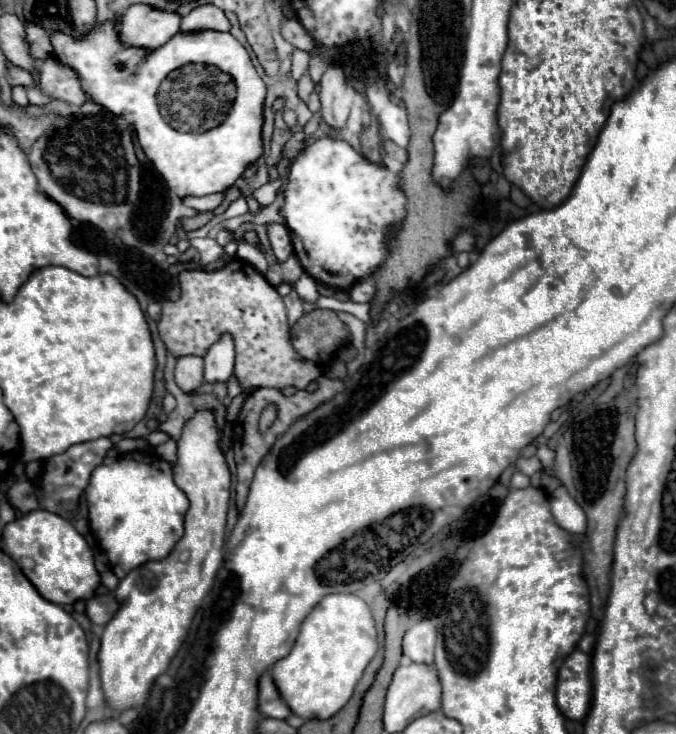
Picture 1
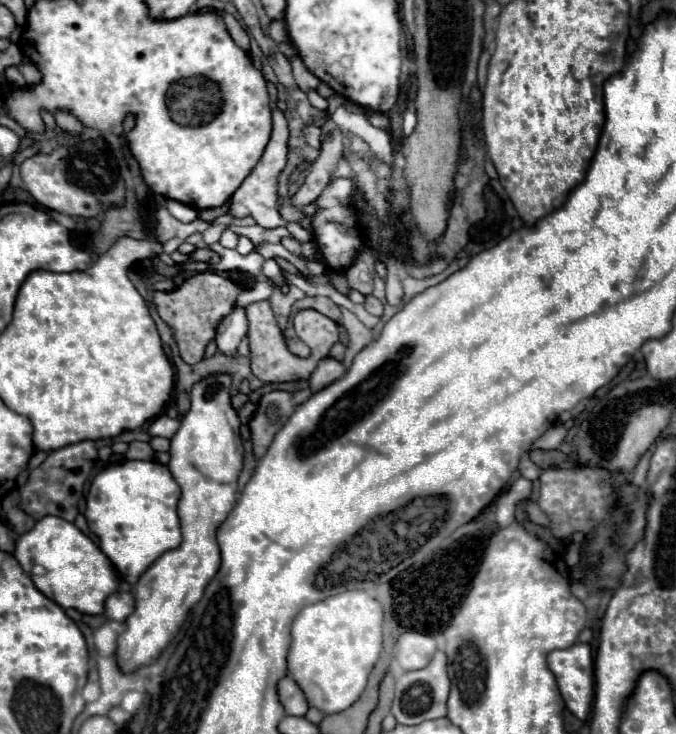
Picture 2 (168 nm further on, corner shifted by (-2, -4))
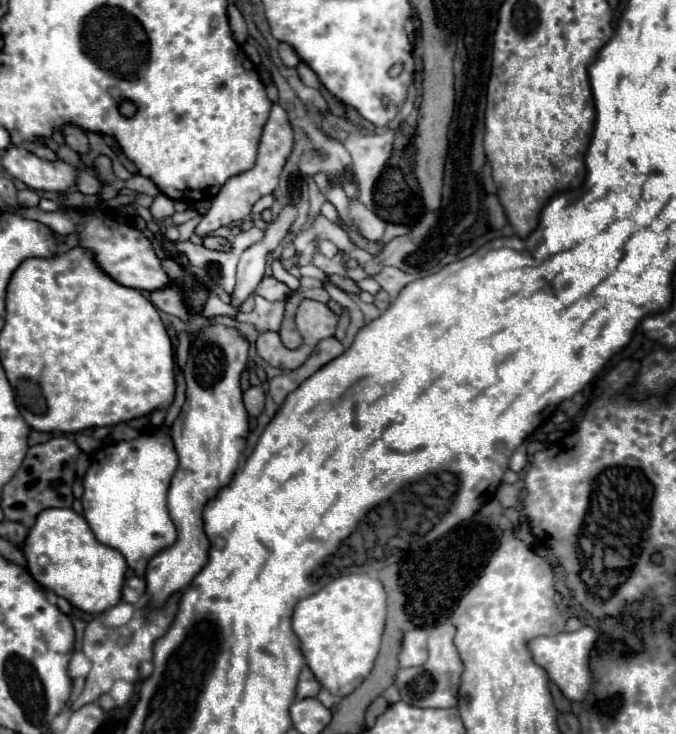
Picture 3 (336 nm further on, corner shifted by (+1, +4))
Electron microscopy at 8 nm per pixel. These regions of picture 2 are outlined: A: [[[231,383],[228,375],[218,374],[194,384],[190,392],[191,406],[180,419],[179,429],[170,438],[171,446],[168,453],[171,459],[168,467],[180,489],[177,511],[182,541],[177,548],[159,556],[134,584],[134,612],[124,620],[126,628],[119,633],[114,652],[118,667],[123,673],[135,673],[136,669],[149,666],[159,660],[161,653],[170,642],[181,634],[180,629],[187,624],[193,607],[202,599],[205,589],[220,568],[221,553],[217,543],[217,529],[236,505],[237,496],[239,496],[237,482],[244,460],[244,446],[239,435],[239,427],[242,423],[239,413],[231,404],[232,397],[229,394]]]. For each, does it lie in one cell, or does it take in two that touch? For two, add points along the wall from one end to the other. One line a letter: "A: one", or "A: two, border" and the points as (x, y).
A: one

